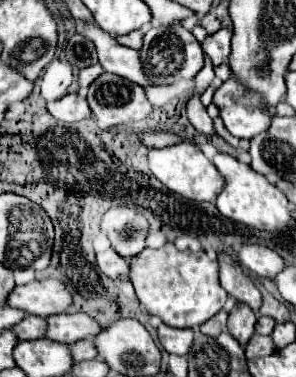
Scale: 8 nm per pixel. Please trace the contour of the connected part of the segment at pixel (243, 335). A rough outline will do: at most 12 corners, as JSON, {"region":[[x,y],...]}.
{"region":[[237,301],[227,329],[245,347],[255,333],[257,315]]}

